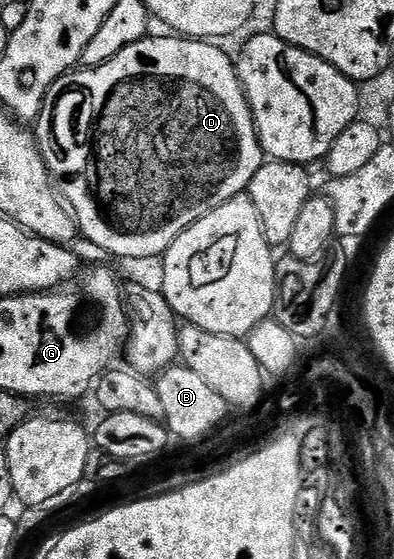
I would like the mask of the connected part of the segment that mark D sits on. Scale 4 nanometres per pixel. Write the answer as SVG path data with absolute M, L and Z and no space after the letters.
M149 35L144 40L138 43L130 43L130 47L126 47L122 51L118 51L118 55L114 55L106 63L101 65L93 65L91 67L80 67L71 73L65 73L64 76L58 78L53 85L48 88L48 94L44 100L44 106L40 112L40 116L34 125L34 136L36 138L36 144L40 147L40 154L42 159L46 163L48 172L52 174L52 180L63 200L66 202L72 214L76 216L76 223L79 232L82 237L85 237L92 245L97 245L100 249L105 249L108 253L113 253L116 257L129 257L132 261L144 261L147 257L159 258L164 254L169 247L174 243L174 239L178 239L178 235L182 235L182 231L186 231L194 224L198 219L202 219L210 211L214 211L218 207L222 207L222 203L226 203L231 197L239 197L245 192L250 183L250 179L254 179L254 175L258 171L258 167L262 167L266 160L266 154L264 149L260 146L260 140L256 137L256 124L252 118L252 112L248 106L248 100L244 94L244 88L240 82L240 76L236 74L236 66L233 58L228 58L222 50L219 49L219 44L209 43L204 39L189 39L179 35L167 35L168 37L155 37L155 35Z

